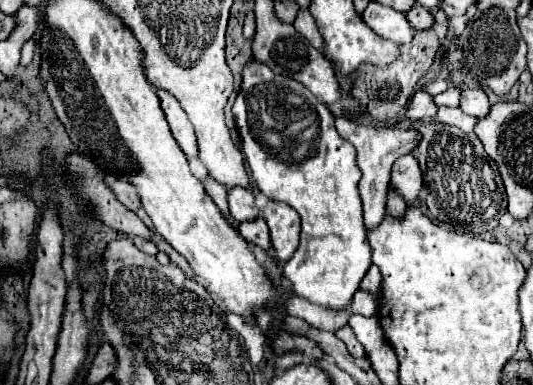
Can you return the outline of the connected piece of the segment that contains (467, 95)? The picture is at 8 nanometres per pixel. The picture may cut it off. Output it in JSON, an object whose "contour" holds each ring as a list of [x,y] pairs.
{"contour":[[[469,88],[461,92],[461,110],[469,116],[481,118],[489,112],[489,102],[487,94],[481,88]]]}

